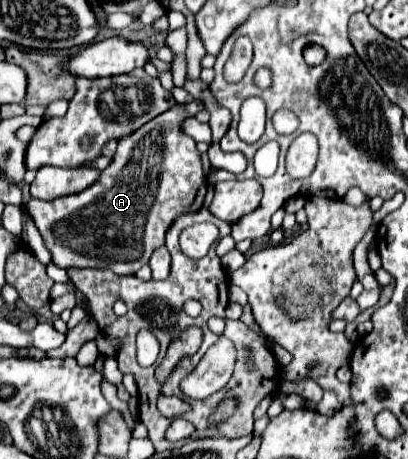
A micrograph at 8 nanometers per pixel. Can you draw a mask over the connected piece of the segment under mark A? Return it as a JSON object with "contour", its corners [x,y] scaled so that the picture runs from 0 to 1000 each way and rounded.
{"contour":[[[493,220],[434,224],[409,246],[380,255],[316,298],[287,312],[282,342],[272,359],[248,377],[243,394],[199,420],[159,425],[135,438],[76,434],[66,442],[66,464],[86,481],[105,534],[120,542],[130,573],[140,582],[243,582],[243,586],[316,586],[331,599],[370,560],[370,551],[404,529],[404,508],[444,464],[478,460],[498,451],[507,420],[507,394],[493,364],[493,338],[478,320],[473,298],[453,294],[444,268],[478,255],[498,237]]]}

